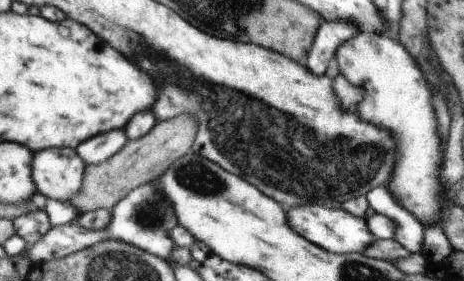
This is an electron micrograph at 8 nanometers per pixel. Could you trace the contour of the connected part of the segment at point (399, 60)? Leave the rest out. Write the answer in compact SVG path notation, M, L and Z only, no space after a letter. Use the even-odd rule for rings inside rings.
M362 32L339 46L335 59L346 81L365 91L362 101L356 104L358 113L362 113L366 121L374 121L374 125L398 133L398 169L394 169L394 181L386 187L394 201L416 217L425 230L430 224L441 224L438 173L443 148L438 147L440 141L426 81L402 46L384 33Z

